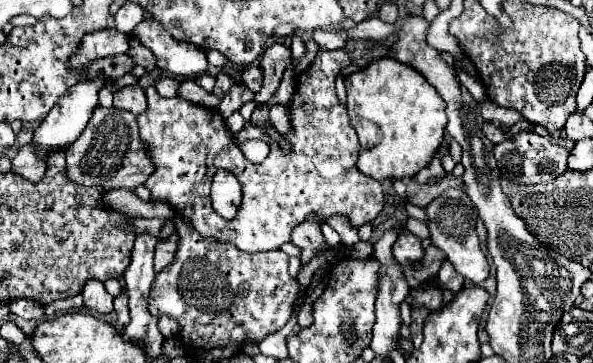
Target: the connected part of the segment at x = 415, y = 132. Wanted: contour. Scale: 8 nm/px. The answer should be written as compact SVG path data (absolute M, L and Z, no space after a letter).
M392 57L370 61L364 69L348 75L348 115L358 133L358 169L372 179L402 179L416 175L442 143L446 113L444 101L424 75L396 63Z

